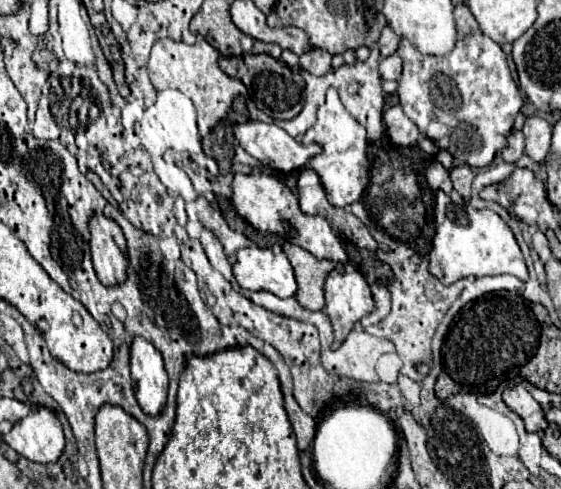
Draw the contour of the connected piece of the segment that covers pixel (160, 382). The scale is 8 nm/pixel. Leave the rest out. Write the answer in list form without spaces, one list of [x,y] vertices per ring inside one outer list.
[[[142,336],[130,340],[130,372],[140,408],[146,414],[156,416],[166,402],[168,374],[164,370],[162,354]]]

